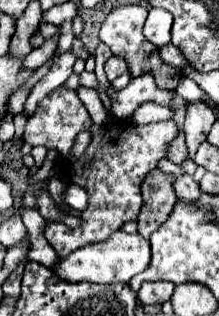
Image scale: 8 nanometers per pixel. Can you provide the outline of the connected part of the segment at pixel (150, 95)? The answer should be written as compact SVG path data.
M142 75L142 77L136 77L136 79L130 79L130 83L116 91L114 89L114 95L108 95L110 103L112 103L112 115L122 121L122 119L128 119L132 115L132 111L144 103L144 101L156 101L160 105L168 105L170 99L172 99L172 93L170 91L158 91L156 83L150 81L150 75Z

